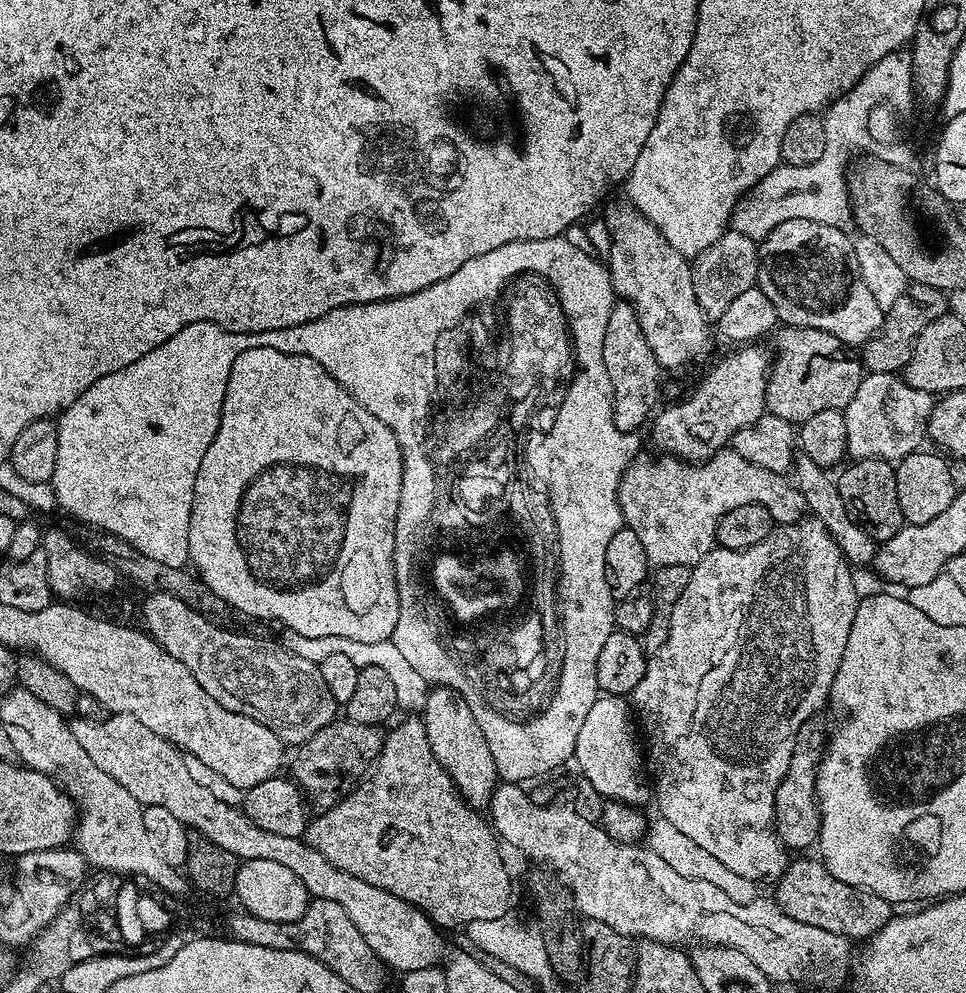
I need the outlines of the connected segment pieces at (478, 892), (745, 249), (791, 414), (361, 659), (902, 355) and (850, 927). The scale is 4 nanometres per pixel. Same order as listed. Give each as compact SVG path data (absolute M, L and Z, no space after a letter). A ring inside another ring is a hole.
M423 719L404 720L393 732L389 731L380 758L366 779L337 800L333 808L325 808L317 816L306 829L306 839L326 862L334 862L338 870L346 870L346 874L354 874L354 878L410 902L423 910L437 928L463 929L470 922L509 915L512 880L500 853L501 841L491 823L480 820L481 813L461 798L438 758L434 758Z
M731 230L724 231L714 246L694 257L691 261L694 298L698 298L698 306L702 306L709 321L718 322L734 298L739 298L745 290L757 287L759 265L760 249L757 241Z
M780 326L775 329L776 356L774 352L774 363L768 373L768 385L766 386L766 398L764 399L767 411L773 416L782 418L793 426L799 426L818 414L821 410L844 409L858 394L858 386L864 379L866 372L858 359L857 353L850 350L849 345L843 344L834 334L817 328L794 328L791 326Z
M284 628L281 633L281 636L278 636L279 644L290 654L298 654L298 658L306 658L306 662L320 665L330 654L346 654L346 658L350 658L350 662L354 662L354 666L358 666L360 669L366 666L378 666L382 670L386 670L386 674L390 674L390 678L394 682L397 705L401 709L423 709L430 685L427 680L422 678L422 674L418 674L418 670L414 670L414 666L410 666L410 662L406 662L405 656L398 651L398 646L394 646L391 640L354 642L354 638L342 638L341 636L306 638L306 634L298 634L289 628Z
M909 283L906 292L905 296L898 298L898 302L894 302L894 306L886 310L879 332L862 346L862 364L868 372L899 373L906 362L910 362L910 354L914 354L914 346L922 330L926 330L934 318L942 318L949 311L949 297L934 286Z
M816 858L813 860L793 859L788 869L781 874L780 879L775 881L774 888L776 888L776 893L774 893L776 905L790 918L798 922L806 922L806 926L818 926L822 930L830 930L830 934L847 936L853 942L867 941L868 937L882 930L882 926L886 926L886 922L894 915L893 905L888 904L886 898L878 898L878 894L865 888L855 888L846 886L846 882L838 882L838 878L834 878L834 874L830 874L830 870L826 870L826 866Z

